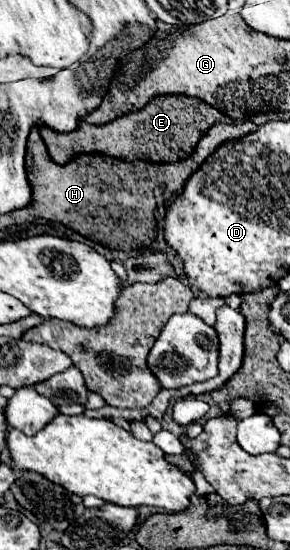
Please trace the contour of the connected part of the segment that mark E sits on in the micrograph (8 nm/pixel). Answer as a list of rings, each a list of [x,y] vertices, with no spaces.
[[[161,95],[149,101],[143,109],[131,111],[127,115],[121,115],[105,125],[91,125],[81,123],[71,133],[57,133],[51,127],[41,127],[43,141],[47,145],[47,151],[55,163],[67,163],[73,157],[81,153],[105,153],[117,159],[125,161],[151,161],[151,163],[175,163],[185,157],[189,157],[197,141],[203,137],[203,133],[215,125],[215,123],[233,123],[234,121],[213,109],[211,105],[203,103],[201,99],[185,97],[185,95]]]

